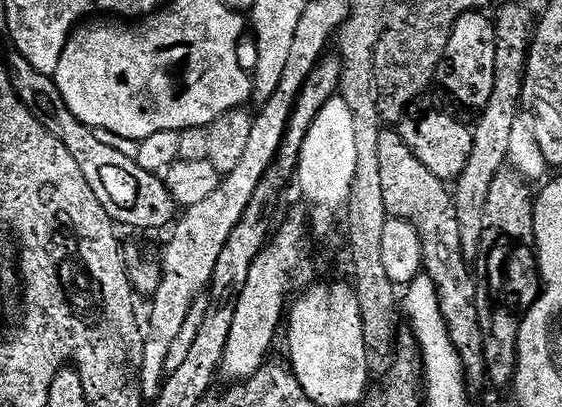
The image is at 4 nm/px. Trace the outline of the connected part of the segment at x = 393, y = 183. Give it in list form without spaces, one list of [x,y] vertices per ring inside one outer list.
[[[382,130],[379,137],[379,170],[381,184],[383,185],[383,205],[387,205],[387,213],[395,219],[402,219],[411,225],[419,233],[419,241],[423,241],[423,268],[424,274],[429,275],[431,281],[435,283],[438,290],[439,305],[442,307],[443,320],[446,321],[447,329],[450,331],[451,342],[460,353],[462,365],[465,369],[466,380],[470,384],[482,382],[486,378],[483,331],[479,325],[479,315],[476,313],[476,281],[474,272],[467,262],[463,249],[461,248],[461,238],[459,237],[459,217],[455,209],[453,191],[448,187],[446,180],[435,177],[411,149],[407,149],[407,141],[403,141],[400,130]]]

